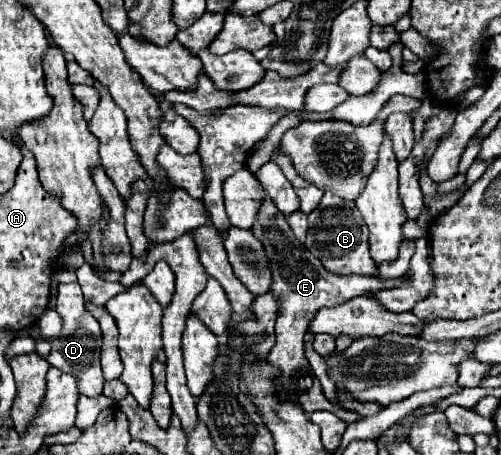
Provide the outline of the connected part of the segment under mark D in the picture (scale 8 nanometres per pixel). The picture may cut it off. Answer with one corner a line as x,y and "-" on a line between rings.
58,284
58,308
56,312
62,318
62,330
52,340
52,352
48,354
50,366
72,374
78,384
78,392
86,396
100,396
104,386
104,374
100,368
100,348
102,332
94,316
84,308
84,296
78,284

